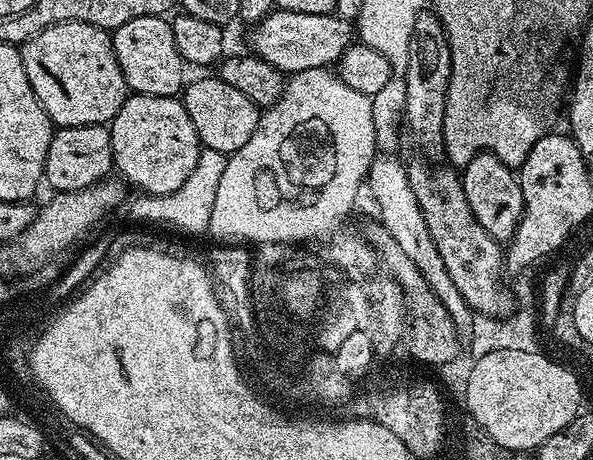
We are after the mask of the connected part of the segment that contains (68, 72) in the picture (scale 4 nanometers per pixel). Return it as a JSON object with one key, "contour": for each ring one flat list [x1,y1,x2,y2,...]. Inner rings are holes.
{"contour":[[86,22,50,26,22,45,20,57,22,66,26,66,26,78,30,78,30,86,53,125,107,125,130,95,112,49,111,35,98,26]]}

